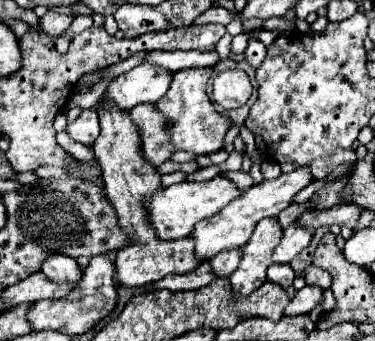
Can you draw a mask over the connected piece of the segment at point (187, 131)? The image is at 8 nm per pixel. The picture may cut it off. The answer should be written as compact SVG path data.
M188 68L180 70L174 74L172 86L166 92L164 98L156 102L156 108L166 114L166 118L172 124L172 142L178 150L192 152L192 154L212 154L218 152L224 144L224 136L232 126L232 120L228 116L222 116L216 112L212 106L208 94L206 94L206 84L208 78L212 76L212 68Z

